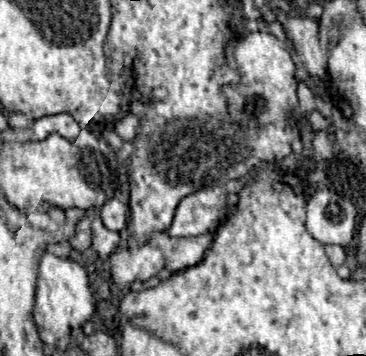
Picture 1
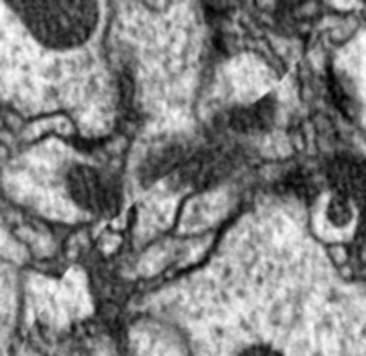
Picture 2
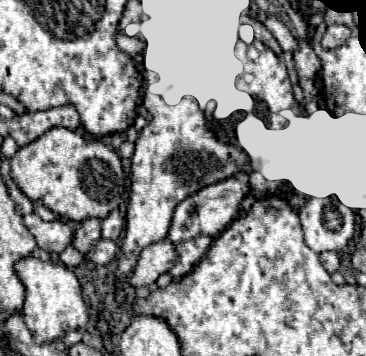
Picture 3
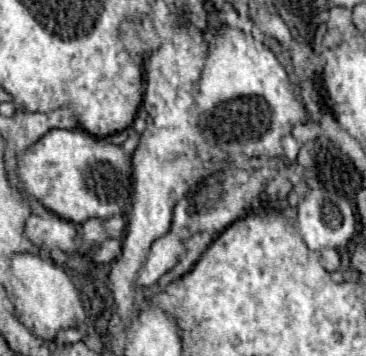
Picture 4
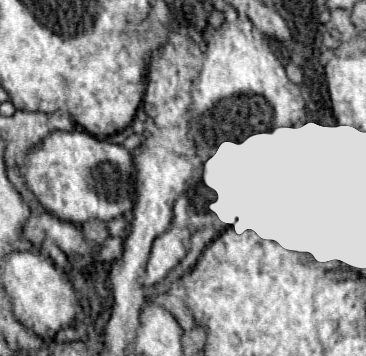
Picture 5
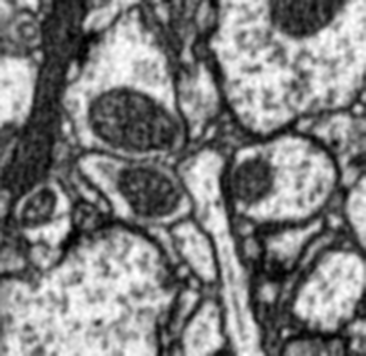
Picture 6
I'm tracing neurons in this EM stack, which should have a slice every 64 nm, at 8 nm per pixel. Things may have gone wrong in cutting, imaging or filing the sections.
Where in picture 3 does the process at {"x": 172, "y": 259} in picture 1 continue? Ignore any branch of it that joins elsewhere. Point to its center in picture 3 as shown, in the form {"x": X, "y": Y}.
{"x": 190, "y": 253}

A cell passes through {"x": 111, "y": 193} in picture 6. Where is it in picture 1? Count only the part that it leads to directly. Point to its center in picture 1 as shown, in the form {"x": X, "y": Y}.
{"x": 197, "y": 215}

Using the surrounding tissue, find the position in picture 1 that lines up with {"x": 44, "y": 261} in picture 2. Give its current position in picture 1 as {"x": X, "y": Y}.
{"x": 57, "y": 244}

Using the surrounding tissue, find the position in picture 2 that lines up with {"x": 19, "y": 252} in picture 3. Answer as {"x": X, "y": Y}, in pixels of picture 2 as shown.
{"x": 11, "y": 260}

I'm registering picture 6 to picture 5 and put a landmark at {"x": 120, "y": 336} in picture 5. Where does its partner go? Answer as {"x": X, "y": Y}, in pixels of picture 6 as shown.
{"x": 245, "y": 336}

